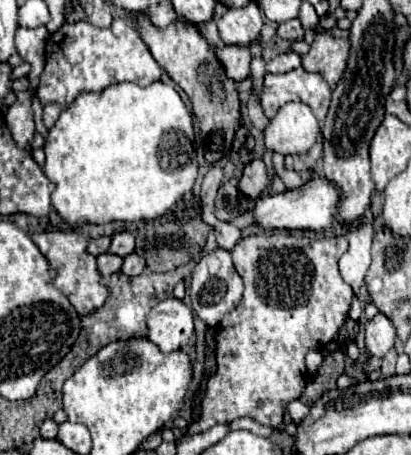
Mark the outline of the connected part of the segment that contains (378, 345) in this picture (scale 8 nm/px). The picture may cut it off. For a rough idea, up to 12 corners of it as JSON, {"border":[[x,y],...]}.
{"border":[[383,313],[365,327],[365,345],[373,357],[393,347],[395,327]]}

